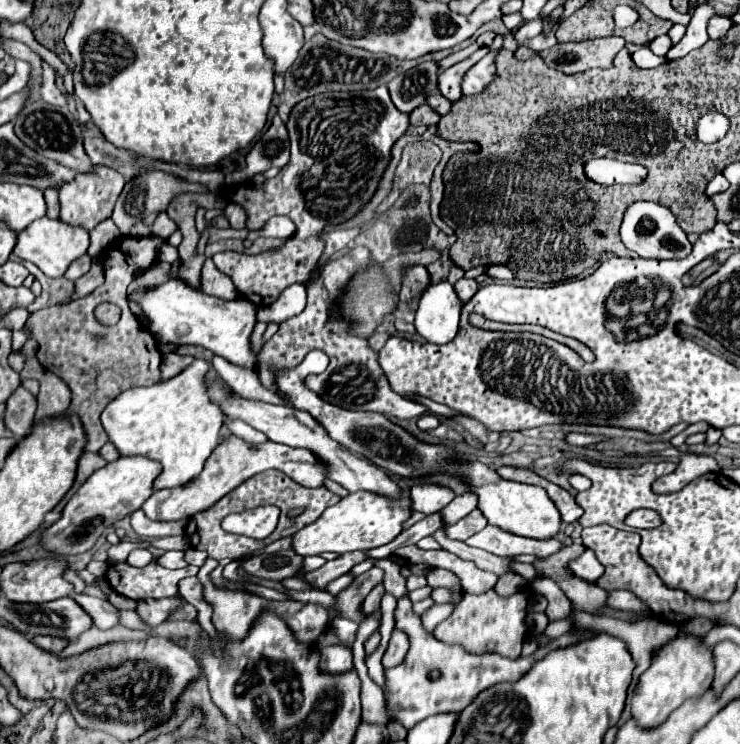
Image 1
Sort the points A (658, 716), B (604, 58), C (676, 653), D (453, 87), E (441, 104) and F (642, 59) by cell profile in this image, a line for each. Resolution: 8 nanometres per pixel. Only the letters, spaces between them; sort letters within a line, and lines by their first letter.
A C
B
D
E
F

